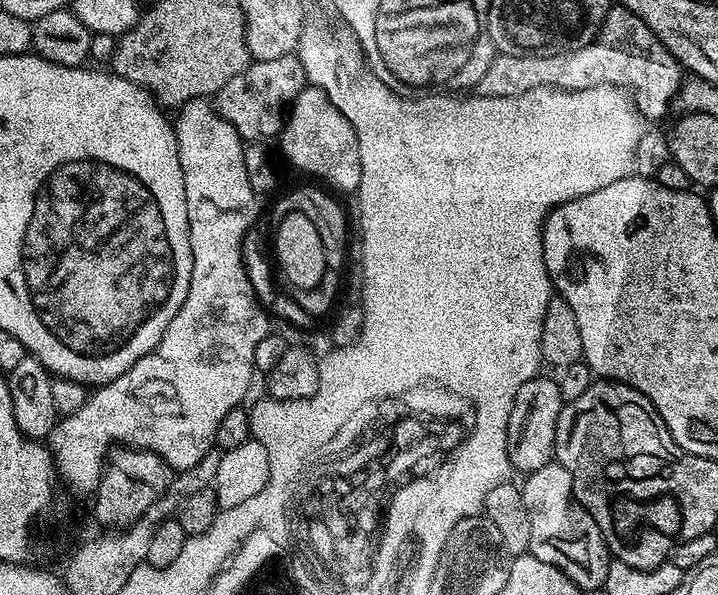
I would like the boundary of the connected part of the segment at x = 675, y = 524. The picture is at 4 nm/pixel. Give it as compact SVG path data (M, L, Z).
M668 488L668 492L652 492L652 496L635 496L631 492L621 490L612 491L607 499L608 521L602 525L606 533L604 544L615 559L621 560L628 567L639 570L655 570L671 557L678 541L690 542L687 533L680 533L684 524L684 504L680 504L680 496Z

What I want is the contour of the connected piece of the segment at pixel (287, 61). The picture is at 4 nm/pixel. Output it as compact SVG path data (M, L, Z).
M293 54L282 58L270 58L269 60L252 60L242 74L234 74L226 86L217 92L214 97L214 107L234 130L238 130L240 139L245 142L268 142L268 139L279 137L284 128L286 113L292 107L292 103L298 98L298 94L308 84L308 75L302 66L299 55Z

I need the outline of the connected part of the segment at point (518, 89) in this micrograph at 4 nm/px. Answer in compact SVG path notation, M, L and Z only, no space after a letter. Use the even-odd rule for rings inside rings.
M609 7L600 33L582 50L570 50L549 56L515 56L497 54L490 62L490 70L482 74L475 91L482 96L517 96L535 88L564 88L567 92L586 90L594 86L612 84L627 90L645 121L660 120L668 112L672 100L677 99L685 69L662 46L662 42L630 10Z

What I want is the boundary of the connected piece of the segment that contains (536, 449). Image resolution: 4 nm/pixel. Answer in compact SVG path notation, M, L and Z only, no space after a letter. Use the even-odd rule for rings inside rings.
M537 374L530 382L522 382L518 394L514 394L514 406L510 406L506 426L506 450L517 473L527 474L542 470L542 466L553 463L556 455L556 431L558 418L564 409L565 400L560 385L545 374Z

